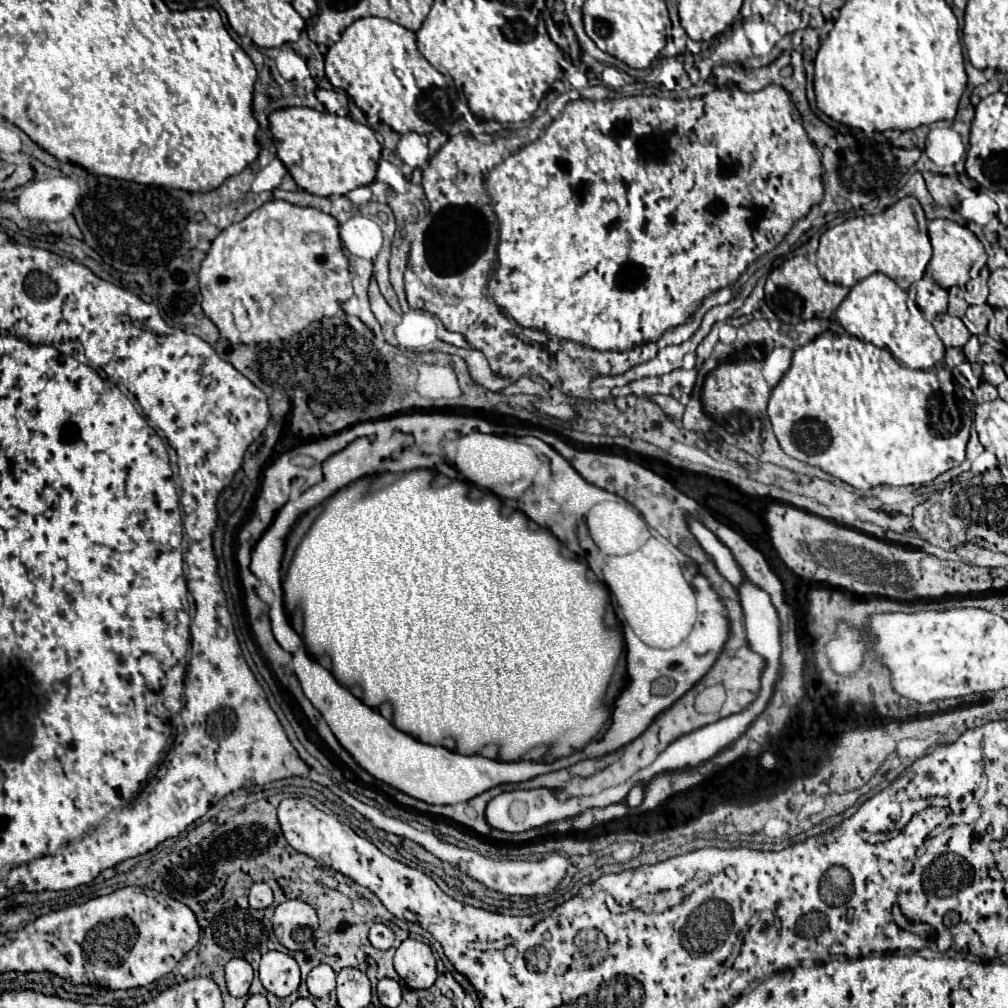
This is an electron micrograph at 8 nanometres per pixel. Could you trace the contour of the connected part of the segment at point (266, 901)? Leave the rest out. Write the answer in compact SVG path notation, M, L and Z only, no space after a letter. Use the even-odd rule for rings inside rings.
M254 883L252 889L250 889L248 899L250 899L250 905L254 909L270 907L272 905L272 889L266 883Z

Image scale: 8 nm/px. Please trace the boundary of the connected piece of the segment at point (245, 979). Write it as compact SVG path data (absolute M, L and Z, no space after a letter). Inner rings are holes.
M230 959L226 963L226 985L230 995L244 997L248 995L252 983L252 965L246 959Z

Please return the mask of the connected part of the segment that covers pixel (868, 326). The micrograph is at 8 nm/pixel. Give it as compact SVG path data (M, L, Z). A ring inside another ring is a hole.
M874 273L858 281L844 303L836 309L836 319L840 325L854 337L862 341L870 341L876 347L886 347L896 361L910 369L930 369L944 357L944 343L936 335L934 327L927 321L916 305L916 286L913 284L908 291L898 287L884 273ZM870 307L872 311L866 311Z

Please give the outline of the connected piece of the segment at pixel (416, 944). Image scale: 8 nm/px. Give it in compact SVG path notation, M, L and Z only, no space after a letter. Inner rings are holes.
M406 939L396 949L394 969L412 989L428 989L436 981L436 959L432 949L416 939Z

